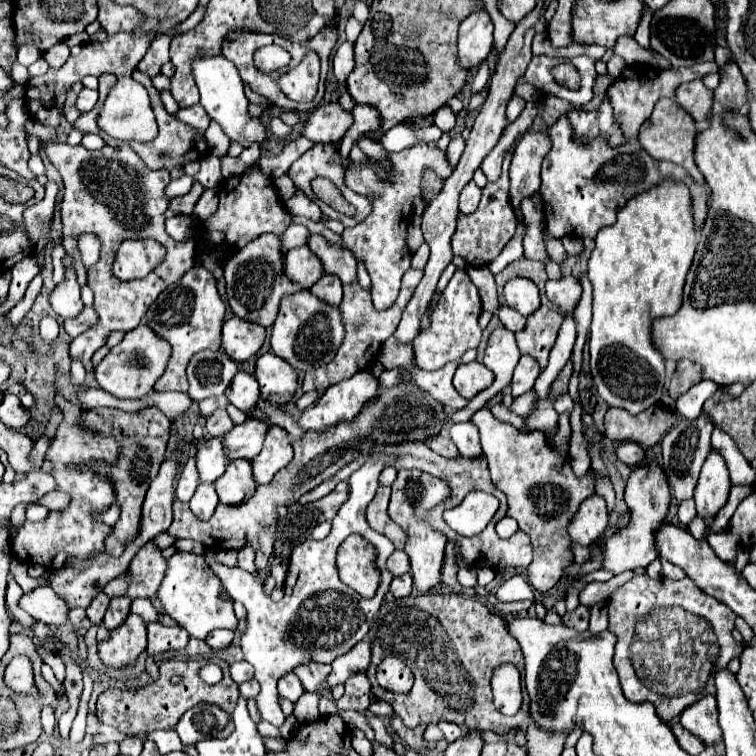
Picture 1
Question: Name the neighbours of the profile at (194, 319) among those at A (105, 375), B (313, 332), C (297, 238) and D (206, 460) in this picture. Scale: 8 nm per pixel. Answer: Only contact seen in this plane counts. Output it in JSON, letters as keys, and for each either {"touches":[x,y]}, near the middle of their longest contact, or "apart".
{"A":{"touches":[169,346]},"B":"apart","C":"apart","D":"apart"}

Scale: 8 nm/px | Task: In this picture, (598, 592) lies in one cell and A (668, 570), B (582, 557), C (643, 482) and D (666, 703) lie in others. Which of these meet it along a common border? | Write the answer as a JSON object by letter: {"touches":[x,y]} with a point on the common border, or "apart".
{"A":"apart","B":"apart","C":{"touches":[623,571]},"D":{"touches":[620,585]}}

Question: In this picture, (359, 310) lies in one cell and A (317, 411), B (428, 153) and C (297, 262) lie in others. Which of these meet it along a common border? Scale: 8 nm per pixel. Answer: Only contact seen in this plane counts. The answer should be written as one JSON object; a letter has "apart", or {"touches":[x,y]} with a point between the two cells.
{"A":{"touches":[342,380]},"B":{"touches":[394,300]},"C":"apart"}

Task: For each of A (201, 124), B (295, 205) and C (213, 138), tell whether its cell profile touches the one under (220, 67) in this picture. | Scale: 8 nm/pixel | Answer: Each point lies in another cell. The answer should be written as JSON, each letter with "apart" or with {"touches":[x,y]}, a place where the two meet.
{"A":{"touches":[205,111]},"B":"apart","C":{"touches":[222,130]}}

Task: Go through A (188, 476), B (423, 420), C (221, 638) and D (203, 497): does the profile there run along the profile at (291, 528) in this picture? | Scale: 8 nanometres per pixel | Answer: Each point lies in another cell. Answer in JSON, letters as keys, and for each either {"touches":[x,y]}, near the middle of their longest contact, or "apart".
{"A":"apart","B":{"touches":[273,534]},"C":"apart","D":"apart"}

